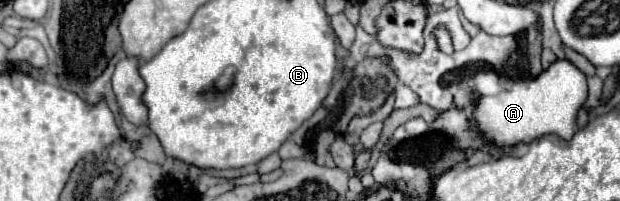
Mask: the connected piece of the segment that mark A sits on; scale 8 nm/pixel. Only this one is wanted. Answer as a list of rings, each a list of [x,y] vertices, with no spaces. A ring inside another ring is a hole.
[[[557,60],[537,80],[499,77],[500,83],[512,84],[511,90],[479,98],[477,106],[471,106],[471,122],[485,134],[487,140],[495,142],[497,146],[531,142],[545,134],[557,134],[563,140],[571,140],[577,110],[587,100],[587,80],[579,68],[575,68],[569,60]]]

